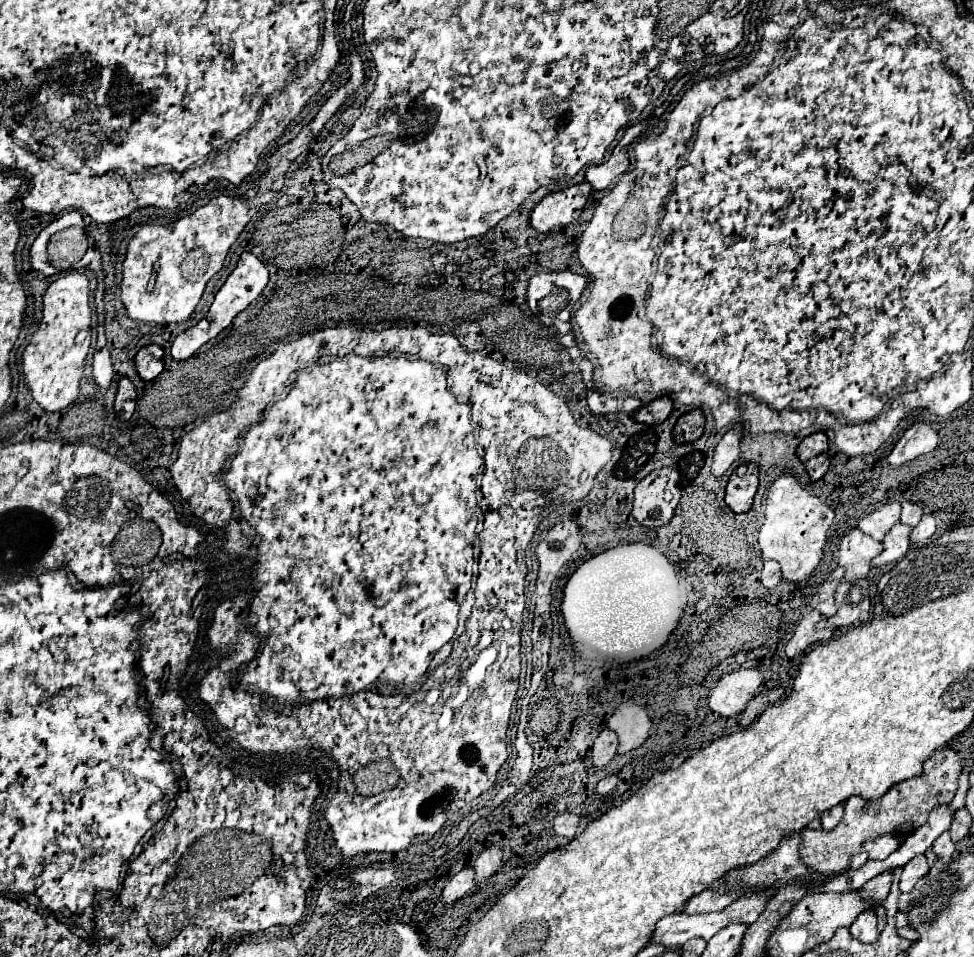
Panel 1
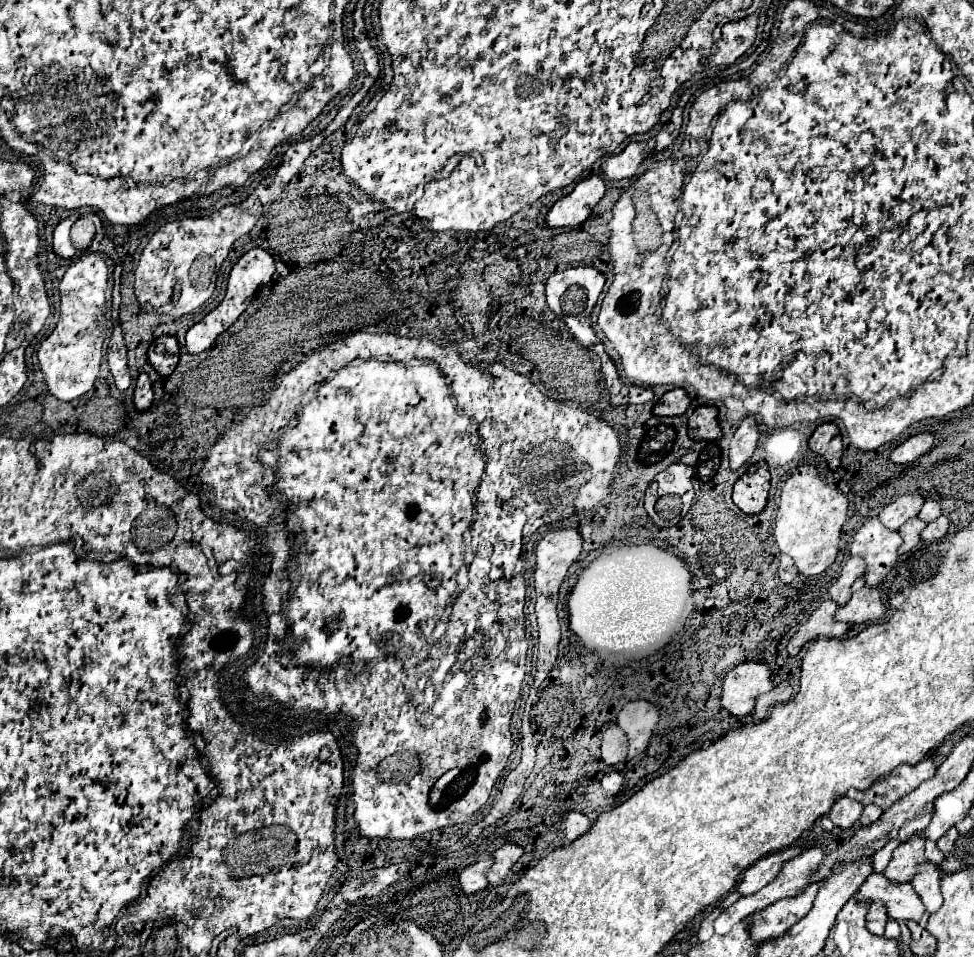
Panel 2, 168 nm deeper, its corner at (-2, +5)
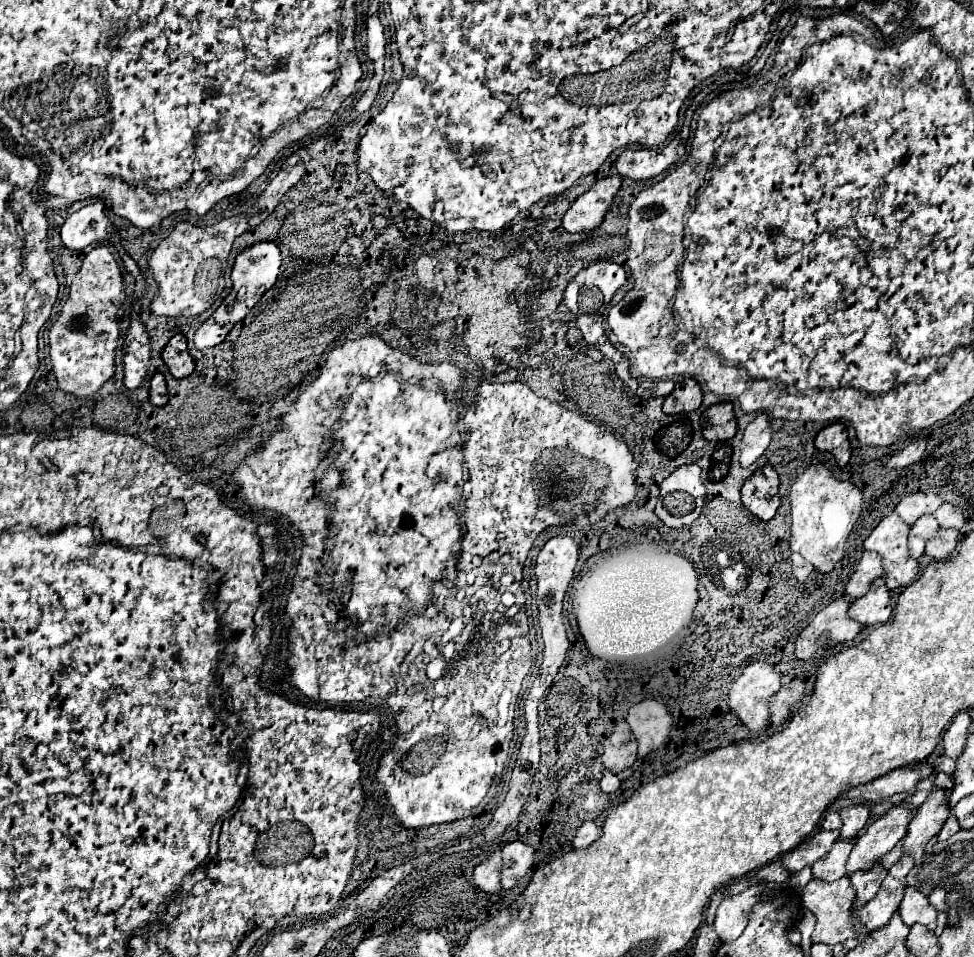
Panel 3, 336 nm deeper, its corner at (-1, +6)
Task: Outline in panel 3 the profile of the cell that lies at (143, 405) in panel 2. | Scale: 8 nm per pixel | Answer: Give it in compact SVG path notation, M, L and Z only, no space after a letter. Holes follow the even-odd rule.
M156 373L152 377L152 385L150 385L150 401L154 405L166 405L168 403L168 389L166 389L166 381L162 373Z

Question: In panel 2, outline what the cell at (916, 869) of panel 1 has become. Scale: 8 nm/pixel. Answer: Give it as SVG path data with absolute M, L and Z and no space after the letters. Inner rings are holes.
M925 862L921 864L919 872L909 880L909 884L913 886L913 890L921 896L925 910L931 914L937 910L937 906L941 906L943 896L939 890L939 870L933 862Z

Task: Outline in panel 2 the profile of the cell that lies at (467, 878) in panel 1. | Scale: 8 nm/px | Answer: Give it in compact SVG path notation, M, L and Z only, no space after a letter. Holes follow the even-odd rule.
M485 858L485 860L479 860L471 866L467 866L461 874L459 874L459 884L461 884L461 890L465 894L473 894L473 892L479 892L487 886L487 870L489 866L493 864L493 858Z

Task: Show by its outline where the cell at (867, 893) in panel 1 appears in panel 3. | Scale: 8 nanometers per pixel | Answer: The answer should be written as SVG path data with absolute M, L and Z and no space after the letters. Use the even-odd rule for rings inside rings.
M932 787L928 799L920 805L914 819L908 825L908 833L904 837L904 853L912 855L914 861L920 863L926 843L940 833L948 815L950 815L950 803L946 789Z

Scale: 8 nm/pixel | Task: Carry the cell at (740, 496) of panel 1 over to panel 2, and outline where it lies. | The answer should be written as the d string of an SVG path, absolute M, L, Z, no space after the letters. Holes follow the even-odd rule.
M765 462L755 464L757 470L745 472L733 486L733 502L745 514L759 514L767 504L769 472Z

